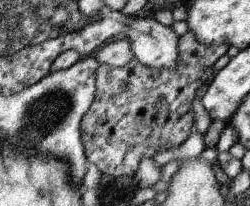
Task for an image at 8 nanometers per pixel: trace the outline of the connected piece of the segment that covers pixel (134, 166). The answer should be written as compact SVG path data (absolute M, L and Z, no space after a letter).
M190 30L178 40L178 60L174 68L150 68L136 57L122 67L102 63L97 68L96 98L85 112L81 131L86 160L96 164L104 175L113 179L119 176L134 178L142 158L178 148L190 136L195 121L193 102L200 86L198 82L204 70L224 56L229 46L204 46Z

